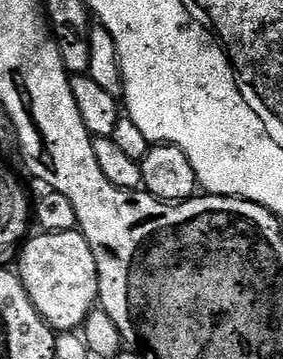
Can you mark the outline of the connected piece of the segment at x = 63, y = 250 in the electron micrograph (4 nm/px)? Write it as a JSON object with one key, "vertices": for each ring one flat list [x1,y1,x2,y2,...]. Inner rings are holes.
{"vertices":[[77,230,37,235,31,235,31,240,23,246,22,257,16,265,17,274,28,298,32,298,36,310,55,333,78,332,99,303,96,258]]}

